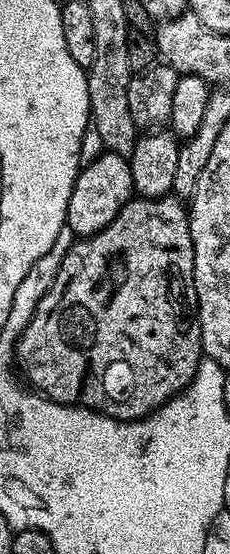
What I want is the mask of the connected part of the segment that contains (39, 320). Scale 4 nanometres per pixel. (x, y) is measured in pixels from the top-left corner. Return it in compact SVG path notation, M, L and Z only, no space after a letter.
M173 194L156 198L132 198L118 211L116 218L112 218L112 222L104 226L104 230L100 230L94 236L75 239L60 262L60 270L52 286L48 286L44 298L40 298L28 326L22 330L22 335L16 341L17 367L22 367L21 375L27 381L30 379L34 383L31 385L42 395L55 400L57 404L76 404L80 408L91 408L94 412L102 412L105 416L117 420L137 420L181 392L194 379L194 371L202 359L202 331L194 298L194 251L190 214L187 205Z

